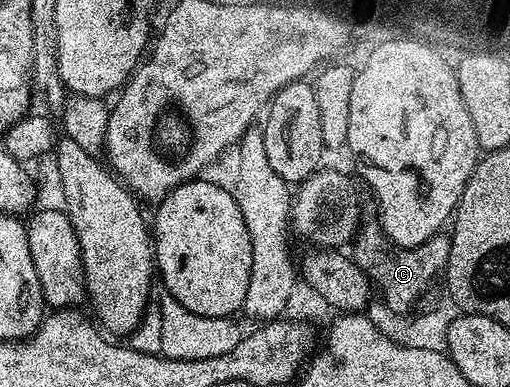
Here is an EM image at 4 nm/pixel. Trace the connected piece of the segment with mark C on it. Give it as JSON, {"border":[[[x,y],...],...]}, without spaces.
{"border":[[[363,221],[358,227],[357,234],[352,239],[352,257],[354,262],[363,270],[370,278],[371,283],[382,293],[382,298],[386,301],[386,306],[390,310],[395,310],[398,314],[406,314],[413,308],[414,302],[418,302],[422,298],[422,293],[433,284],[439,281],[440,275],[445,271],[448,264],[448,256],[450,255],[450,236],[449,233],[439,232],[434,234],[424,244],[419,246],[407,246],[399,248],[386,237],[386,233],[382,231],[381,225],[377,221]]]}

